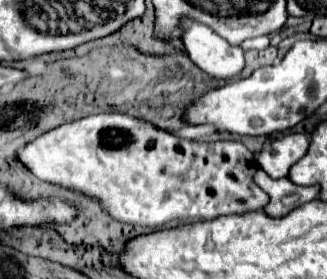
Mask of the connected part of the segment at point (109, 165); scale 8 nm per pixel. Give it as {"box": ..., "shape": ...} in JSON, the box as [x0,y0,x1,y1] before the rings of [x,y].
{"box":[17,114,269,228],"shape":[[[95,114],[75,122],[61,124],[33,142],[17,150],[17,160],[33,172],[39,180],[63,186],[67,190],[83,192],[95,196],[105,210],[115,218],[127,224],[139,224],[157,228],[165,222],[183,218],[183,220],[213,220],[223,214],[245,214],[253,210],[263,210],[269,196],[255,186],[255,158],[239,142],[211,142],[197,144],[179,140],[173,134],[155,128],[145,120],[137,120],[127,114]]]}

